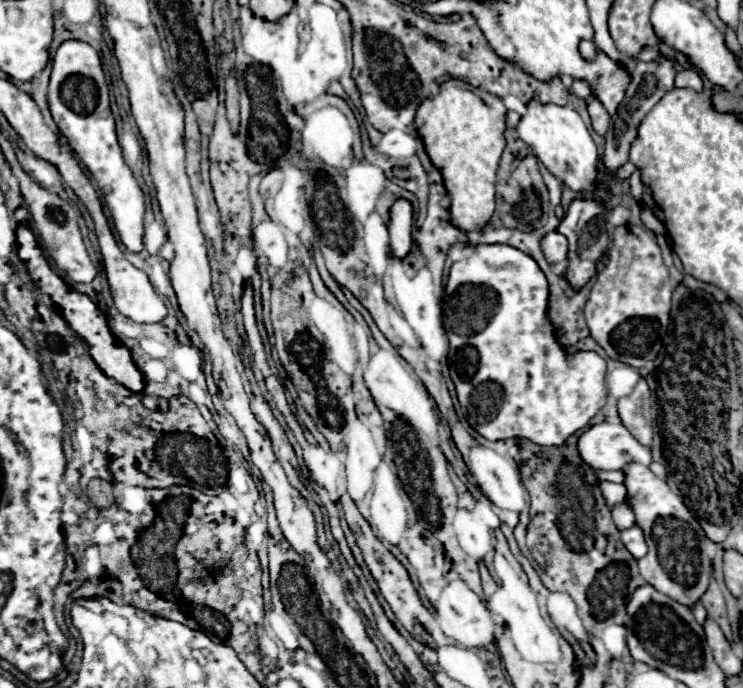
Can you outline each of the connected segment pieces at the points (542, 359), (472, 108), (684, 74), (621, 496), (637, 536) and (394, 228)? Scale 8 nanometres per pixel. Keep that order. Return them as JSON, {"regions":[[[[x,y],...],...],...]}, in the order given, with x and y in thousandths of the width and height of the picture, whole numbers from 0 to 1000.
{"regions":[[[[682,355],[626,358],[623,375],[607,387],[602,410],[602,436],[612,427],[612,416],[658,413],[672,430],[672,451],[645,485],[626,488],[602,477],[604,488],[604,538],[618,573],[618,587],[634,622],[655,640],[712,637],[725,648],[755,648],[769,631],[787,622],[793,610],[814,590],[814,541],[817,526],[803,512],[766,515],[750,494],[744,468],[739,465],[739,410],[725,384],[707,366]]],[[[604,113],[591,137],[564,151],[559,183],[569,201],[572,218],[596,247],[596,265],[607,285],[607,323],[626,334],[647,334],[666,308],[666,253],[680,218],[682,157],[669,140],[642,140],[623,116]]],[[[927,99],[927,102],[917,102],[917,105],[911,108],[908,125],[911,125],[911,128],[922,128],[922,125],[925,125],[925,128],[933,128],[933,131],[943,131],[943,128],[946,128],[946,116],[943,116],[943,110],[941,110],[938,102]]],[[[809,701],[806,703],[812,712],[812,721],[817,724],[820,735],[828,735],[844,724],[844,709],[838,703],[825,703],[825,701]]],[[[860,762],[844,767],[836,773],[836,785],[841,791],[841,797],[855,808],[855,811],[865,811],[871,805],[871,788],[868,788],[868,776],[863,770]]],[[[534,288],[524,302],[524,343],[526,343],[526,363],[537,375],[545,375],[553,360],[553,328],[556,328],[556,299],[545,288]]]]}

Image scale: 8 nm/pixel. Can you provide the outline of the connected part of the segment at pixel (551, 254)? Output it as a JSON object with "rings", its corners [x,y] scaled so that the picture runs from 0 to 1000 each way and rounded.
{"rings":[[[744,334],[739,337],[734,346],[731,346],[731,366],[734,366],[734,375],[742,381],[742,384],[750,384],[755,378],[763,375],[763,366],[766,366],[766,352],[763,346]]]}

